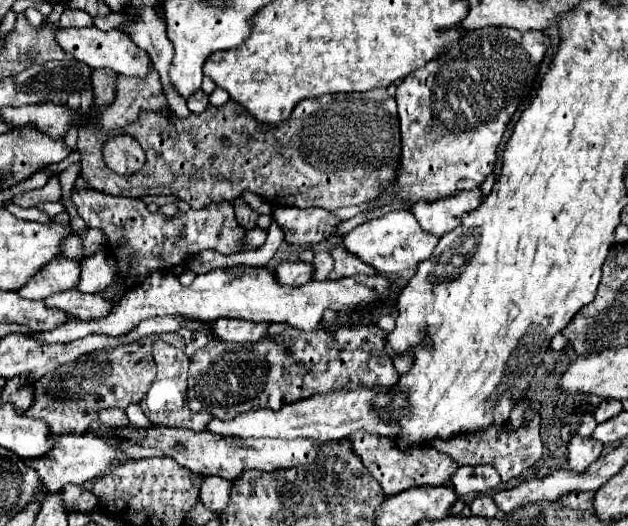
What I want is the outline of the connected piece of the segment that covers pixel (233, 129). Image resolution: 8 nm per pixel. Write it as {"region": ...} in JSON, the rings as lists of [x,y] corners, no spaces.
{"region":[[[96,70],[92,74],[94,102],[88,112],[82,116],[82,172],[94,190],[112,194],[112,196],[130,196],[140,198],[144,194],[166,194],[178,200],[188,202],[192,208],[204,208],[210,202],[234,200],[242,190],[250,190],[270,204],[276,206],[298,206],[312,208],[320,206],[326,210],[336,210],[342,206],[358,206],[382,184],[394,178],[394,168],[398,166],[400,156],[400,128],[396,114],[396,100],[386,92],[386,88],[376,88],[370,92],[352,92],[352,94],[324,94],[320,98],[306,98],[296,104],[290,118],[270,126],[258,122],[246,108],[228,100],[222,106],[208,106],[202,114],[190,114],[188,118],[178,118],[168,108],[152,112],[142,110],[138,122],[132,124],[132,136],[140,142],[146,152],[144,166],[134,174],[116,174],[102,160],[102,138],[108,136],[98,128],[98,116],[106,110],[116,96],[116,74],[110,70]]]}

